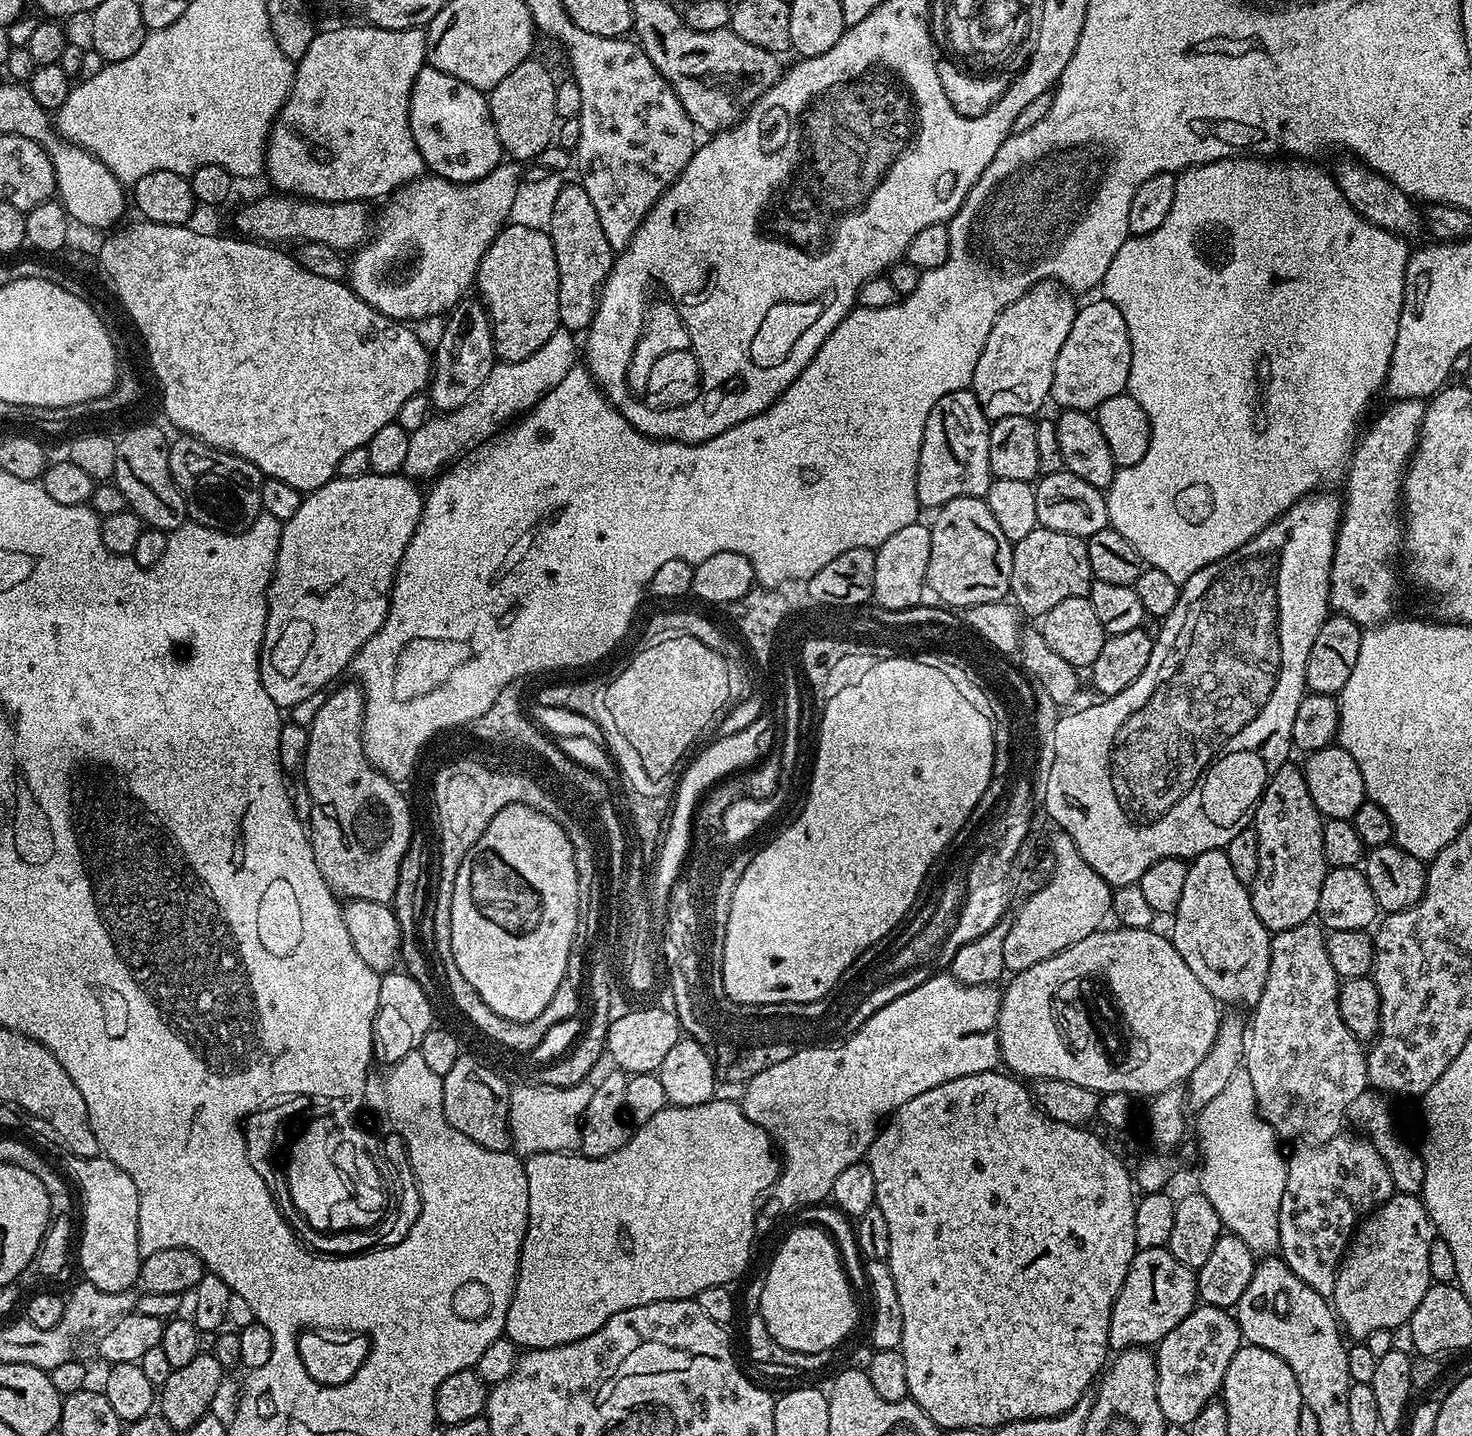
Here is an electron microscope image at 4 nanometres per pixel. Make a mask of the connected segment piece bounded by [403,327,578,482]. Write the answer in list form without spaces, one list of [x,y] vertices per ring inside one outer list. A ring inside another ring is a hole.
[[[558,327],[554,334],[550,334],[550,342],[546,342],[546,346],[541,346],[539,350],[534,350],[530,358],[493,364],[490,378],[482,382],[470,402],[453,412],[433,415],[425,424],[418,426],[418,430],[411,432],[403,475],[417,482],[423,481],[423,476],[439,476],[465,452],[472,452],[509,422],[532,409],[546,393],[558,386],[558,382],[562,382],[562,378],[566,378],[566,374],[570,374],[578,360],[576,340],[577,337],[573,333]]]

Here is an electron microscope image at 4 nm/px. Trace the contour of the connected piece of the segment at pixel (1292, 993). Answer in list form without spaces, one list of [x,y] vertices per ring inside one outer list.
[[[1309,922],[1294,930],[1272,936],[1270,970],[1262,998],[1250,1016],[1250,1035],[1246,1040],[1246,1071],[1254,1082],[1256,1105],[1281,1141],[1323,1142],[1345,1131],[1348,1107],[1355,1105],[1369,1091],[1368,1058],[1361,1041],[1342,1022],[1338,998],[1342,980],[1337,976],[1330,954],[1326,954],[1326,936],[1321,925]]]

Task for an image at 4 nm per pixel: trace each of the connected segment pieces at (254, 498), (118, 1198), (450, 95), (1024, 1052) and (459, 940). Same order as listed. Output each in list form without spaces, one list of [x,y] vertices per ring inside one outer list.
[[[180,434],[171,441],[168,449],[170,474],[172,481],[183,494],[188,511],[188,520],[194,524],[201,524],[219,532],[244,532],[262,515],[262,486],[266,479],[264,473],[254,466],[254,462],[246,462],[246,458],[235,456],[233,452],[221,452],[219,448],[212,448],[206,442],[194,439],[193,436]]]
[[[72,1156],[69,1159],[68,1168],[72,1171],[72,1176],[76,1179],[76,1184],[80,1187],[80,1200],[84,1203],[84,1229],[78,1232],[78,1252],[80,1248],[80,1268],[84,1271],[83,1279],[87,1283],[98,1286],[98,1290],[103,1292],[126,1292],[140,1279],[140,1266],[142,1255],[140,1251],[140,1239],[138,1238],[138,1210],[140,1203],[138,1202],[138,1186],[134,1186],[134,1178],[130,1178],[130,1174],[126,1174],[126,1170],[122,1170],[116,1163],[107,1158],[85,1158],[83,1156]]]
[[[425,66],[418,78],[414,78],[408,117],[414,142],[422,154],[425,169],[431,175],[441,176],[443,180],[452,180],[455,184],[473,184],[475,180],[489,176],[502,163],[500,139],[488,112],[487,95],[481,89],[470,86],[450,74],[442,74],[442,70]]]
[[[1119,926],[1105,927],[1103,930],[1082,938],[1082,942],[1074,942],[1066,950],[1030,966],[1026,970],[1015,973],[1012,981],[1005,987],[1000,999],[1000,1013],[996,1023],[996,1037],[1000,1047],[1000,1058],[1003,1067],[1017,1077],[1029,1076],[1029,1081],[1058,1078],[1062,1082],[1074,1082],[1074,1086],[1086,1086],[1097,1094],[1125,1093],[1132,1098],[1145,1096],[1151,1098],[1171,1088],[1179,1088],[1187,1081],[1196,1067],[1210,1054],[1214,1042],[1218,1038],[1218,1026],[1222,1019],[1222,1008],[1216,999],[1198,982],[1198,978],[1182,962],[1182,954],[1174,950],[1171,939],[1152,928],[1122,928]]]
[[[519,803],[506,806],[494,814],[490,826],[477,835],[476,841],[470,846],[462,866],[458,866],[458,878],[454,878],[454,898],[450,902],[450,942],[454,962],[458,970],[462,970],[462,978],[478,990],[482,1002],[494,1010],[494,1014],[502,1014],[502,1018],[510,1018],[514,1022],[530,1022],[550,1006],[550,998],[558,990],[558,986],[568,975],[568,959],[570,958],[571,942],[574,939],[573,932],[576,929],[579,916],[579,890],[578,874],[576,873],[576,851],[572,849],[572,843],[564,832],[564,824],[553,819],[547,812],[542,812],[530,804]]]

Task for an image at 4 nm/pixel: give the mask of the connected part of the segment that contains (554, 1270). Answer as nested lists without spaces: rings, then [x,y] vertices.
[[[715,1098],[707,1100],[705,1104],[699,1104],[698,1106],[686,1106],[685,1108],[669,1106],[663,1108],[658,1114],[654,1114],[654,1118],[650,1118],[650,1122],[639,1125],[639,1127],[629,1135],[626,1146],[622,1146],[622,1150],[618,1150],[609,1156],[586,1156],[583,1154],[573,1154],[572,1152],[543,1152],[537,1156],[527,1157],[527,1159],[524,1160],[524,1169],[526,1170],[528,1197],[530,1198],[530,1206],[528,1207],[528,1225],[526,1226],[526,1234],[524,1235],[522,1250],[520,1251],[520,1265],[516,1271],[514,1294],[512,1295],[510,1306],[508,1307],[508,1313],[506,1314],[504,1336],[507,1337],[507,1339],[514,1341],[515,1344],[524,1350],[530,1348],[553,1348],[554,1346],[562,1346],[563,1344],[574,1342],[578,1338],[586,1338],[590,1334],[594,1334],[594,1330],[598,1330],[607,1322],[607,1320],[614,1318],[614,1314],[618,1314],[622,1310],[630,1310],[634,1306],[646,1306],[650,1302],[662,1302],[663,1300],[691,1300],[699,1292],[706,1290],[706,1286],[718,1286],[719,1284],[725,1286],[731,1285],[733,1283],[731,1280],[738,1279],[748,1268],[748,1259],[752,1256],[752,1239],[756,1236],[756,1212],[758,1216],[758,1205],[761,1203],[765,1193],[771,1189],[777,1178],[780,1177],[781,1167],[782,1164],[778,1159],[778,1152],[774,1147],[774,1141],[765,1128],[755,1124],[755,1122],[744,1113],[743,1107],[741,1107],[737,1101],[717,1100]]]

